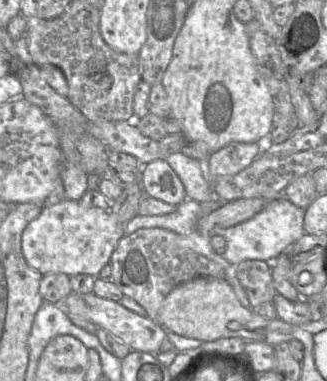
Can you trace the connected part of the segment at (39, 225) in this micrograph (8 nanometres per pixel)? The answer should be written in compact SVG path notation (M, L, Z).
M68 199L43 207L40 215L27 225L22 234L22 252L27 263L42 276L62 273L69 277L78 274L98 277L103 267L110 262L118 241L125 235L125 225L110 210L111 207L108 210L86 207L79 200Z

